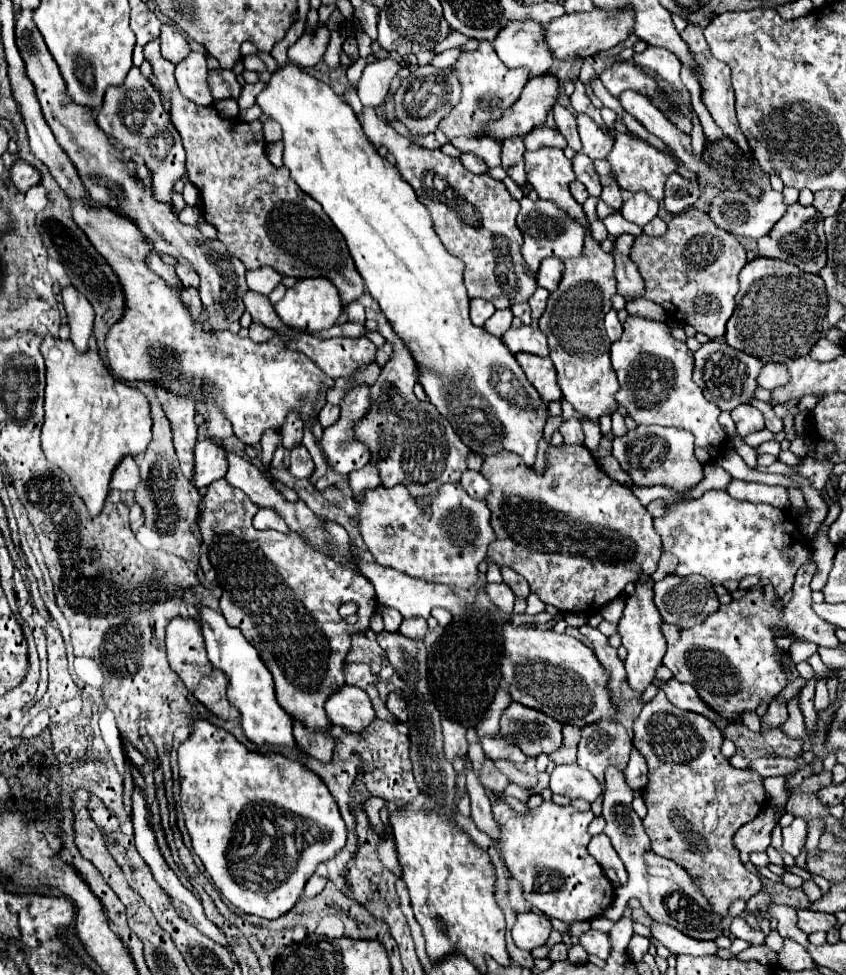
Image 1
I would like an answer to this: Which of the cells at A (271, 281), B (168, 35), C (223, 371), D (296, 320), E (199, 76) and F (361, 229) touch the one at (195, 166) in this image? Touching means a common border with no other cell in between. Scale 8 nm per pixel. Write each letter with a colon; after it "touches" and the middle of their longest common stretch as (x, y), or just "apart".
A: touches (268, 266)
B: touches (161, 53)
C: apart
D: touches (331, 282)
E: touches (186, 96)
F: touches (331, 222)

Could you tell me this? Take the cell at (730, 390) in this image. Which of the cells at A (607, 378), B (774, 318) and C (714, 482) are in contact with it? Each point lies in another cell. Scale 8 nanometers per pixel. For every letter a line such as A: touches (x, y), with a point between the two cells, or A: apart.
A: apart
B: touches (743, 351)
C: apart

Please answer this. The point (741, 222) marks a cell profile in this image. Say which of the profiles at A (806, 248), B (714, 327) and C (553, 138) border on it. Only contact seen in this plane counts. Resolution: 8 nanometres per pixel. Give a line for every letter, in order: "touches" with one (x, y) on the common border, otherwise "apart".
A: touches (773, 225)
B: touches (730, 233)
C: apart

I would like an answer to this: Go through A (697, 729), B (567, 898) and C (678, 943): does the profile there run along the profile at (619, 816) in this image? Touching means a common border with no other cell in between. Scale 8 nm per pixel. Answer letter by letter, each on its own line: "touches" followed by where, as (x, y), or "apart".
A: touches (681, 866)
B: touches (611, 903)
C: touches (681, 931)

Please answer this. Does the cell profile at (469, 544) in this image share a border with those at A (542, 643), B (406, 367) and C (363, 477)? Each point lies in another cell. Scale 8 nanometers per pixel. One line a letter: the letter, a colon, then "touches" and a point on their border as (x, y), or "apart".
A: apart
B: touches (411, 494)
C: touches (368, 490)

